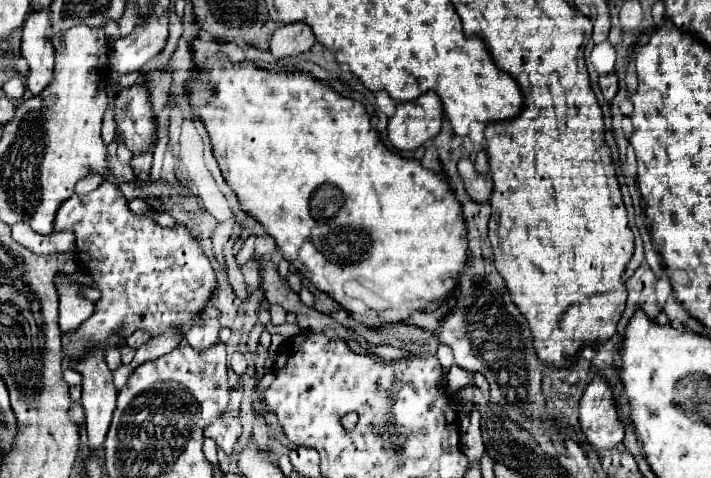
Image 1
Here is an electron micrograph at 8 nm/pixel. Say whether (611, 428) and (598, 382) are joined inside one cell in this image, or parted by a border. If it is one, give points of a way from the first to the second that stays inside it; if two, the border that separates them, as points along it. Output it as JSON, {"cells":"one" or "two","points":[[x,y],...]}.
{"cells":"one","points":[[593,413],[587,404]]}

